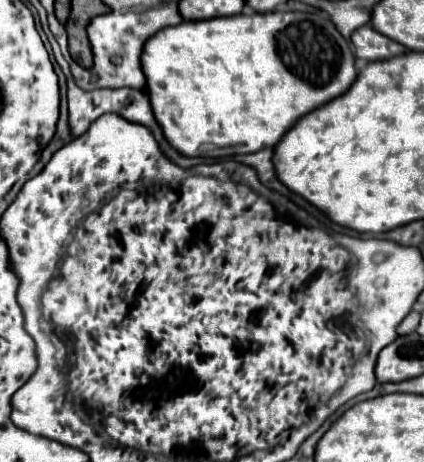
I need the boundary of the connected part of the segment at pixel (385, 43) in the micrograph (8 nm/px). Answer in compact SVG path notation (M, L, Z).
M363 25L351 35L351 41L355 45L355 57L363 61L379 61L379 59L391 59L405 53L405 47L391 41L389 37L377 33L371 29L371 25Z

